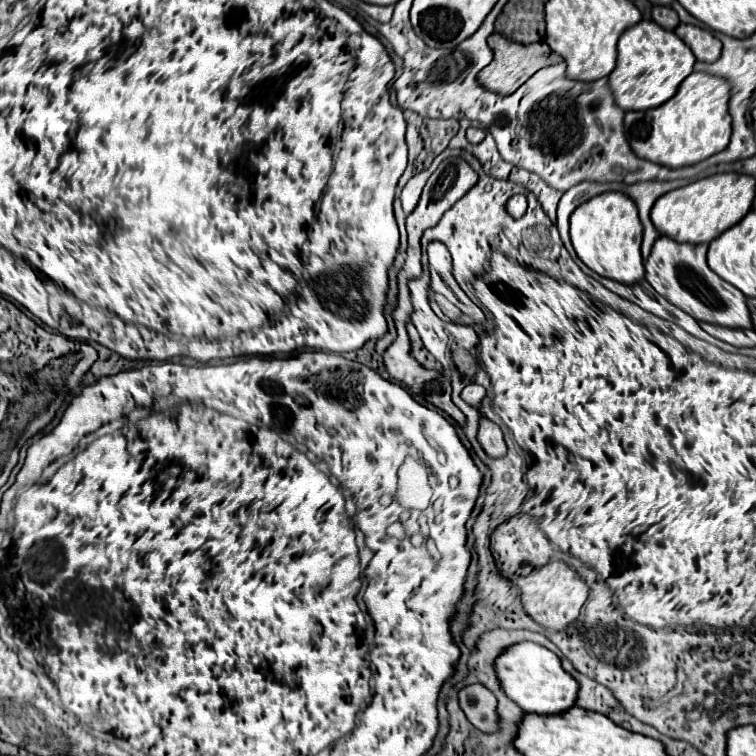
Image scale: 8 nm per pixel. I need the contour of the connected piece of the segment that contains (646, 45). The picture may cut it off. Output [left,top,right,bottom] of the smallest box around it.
[608,20,696,110]

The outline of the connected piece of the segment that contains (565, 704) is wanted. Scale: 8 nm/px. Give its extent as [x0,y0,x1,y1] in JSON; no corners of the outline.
[494,642,578,714]

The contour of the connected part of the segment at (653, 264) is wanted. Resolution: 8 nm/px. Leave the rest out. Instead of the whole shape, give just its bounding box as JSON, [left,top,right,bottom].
[644,236,752,328]

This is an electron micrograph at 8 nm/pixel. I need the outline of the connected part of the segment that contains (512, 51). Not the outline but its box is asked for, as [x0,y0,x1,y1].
[478,32,562,96]

